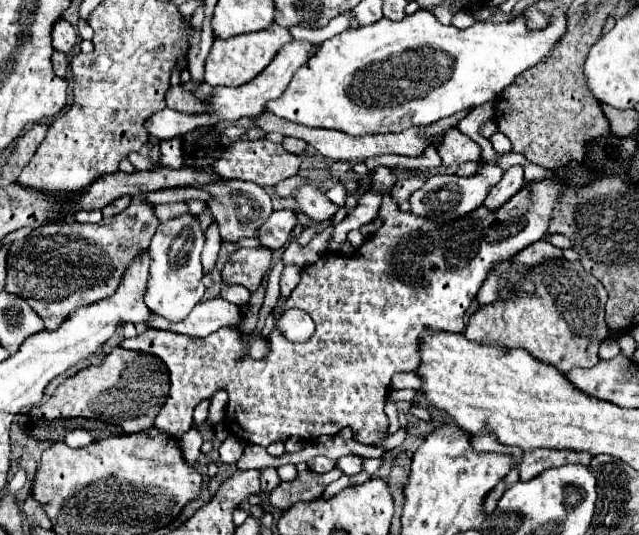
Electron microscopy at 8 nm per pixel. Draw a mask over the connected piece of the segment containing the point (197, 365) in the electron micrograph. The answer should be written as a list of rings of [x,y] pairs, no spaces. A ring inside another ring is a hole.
[[[572,160],[570,164],[564,164],[562,168],[554,170],[554,178],[526,184],[498,210],[480,206],[464,218],[452,220],[450,224],[436,224],[432,222],[432,216],[416,216],[410,210],[402,212],[392,198],[396,176],[386,166],[374,168],[370,172],[372,182],[366,192],[376,192],[382,198],[378,210],[382,226],[372,234],[372,238],[364,238],[362,246],[352,256],[324,252],[316,264],[310,264],[302,270],[302,278],[298,286],[292,290],[292,294],[288,298],[278,298],[276,302],[274,320],[278,320],[290,308],[300,308],[312,316],[316,332],[308,342],[290,342],[278,330],[276,322],[266,338],[268,352],[260,360],[242,354],[244,332],[236,324],[224,326],[206,338],[192,338],[170,330],[146,328],[144,334],[124,338],[120,342],[120,346],[126,350],[140,350],[158,356],[162,362],[166,362],[170,372],[184,372],[170,374],[170,396],[160,414],[156,416],[154,426],[174,438],[182,436],[192,426],[194,406],[224,390],[228,394],[226,419],[231,423],[228,429],[244,442],[268,446],[278,440],[286,442],[290,436],[298,436],[302,440],[312,442],[320,436],[334,436],[344,426],[350,426],[358,442],[378,446],[384,440],[382,432],[386,432],[388,428],[388,418],[384,414],[384,398],[390,390],[392,376],[398,372],[412,372],[418,366],[418,336],[422,334],[422,330],[428,328],[462,332],[466,326],[464,314],[468,306],[474,302],[488,272],[502,260],[516,256],[520,250],[546,236],[552,212],[560,204],[560,196],[566,188],[582,188],[598,178],[600,174],[592,172],[584,162],[578,164]]]

